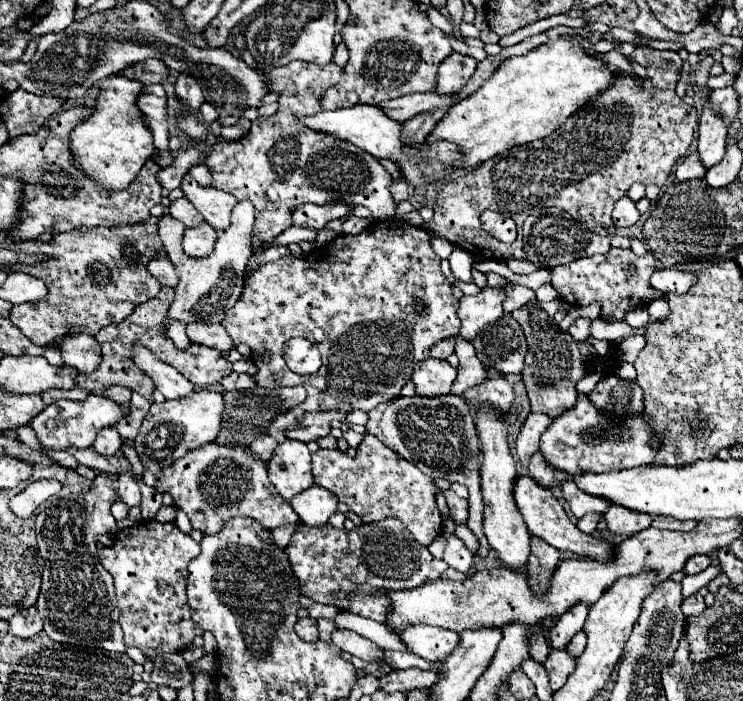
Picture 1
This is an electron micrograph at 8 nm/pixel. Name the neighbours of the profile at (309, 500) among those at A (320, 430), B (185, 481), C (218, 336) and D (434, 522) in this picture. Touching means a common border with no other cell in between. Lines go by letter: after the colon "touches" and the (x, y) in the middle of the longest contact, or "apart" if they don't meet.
A: apart
B: touches (295, 512)
C: apart
D: touches (329, 490)

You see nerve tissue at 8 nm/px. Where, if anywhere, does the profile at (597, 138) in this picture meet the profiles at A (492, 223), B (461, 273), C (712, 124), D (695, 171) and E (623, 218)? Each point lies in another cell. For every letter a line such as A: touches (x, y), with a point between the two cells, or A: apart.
A: touches (495, 211)
B: touches (466, 250)
C: touches (698, 125)
D: touches (681, 158)
E: touches (613, 210)

